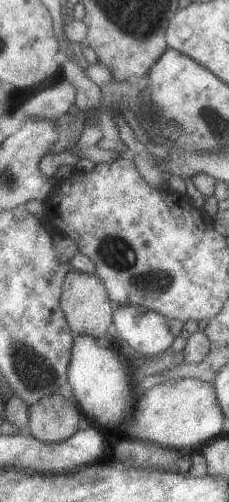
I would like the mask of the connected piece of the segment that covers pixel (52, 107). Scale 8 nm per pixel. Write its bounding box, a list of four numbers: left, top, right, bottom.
[18,79,76,120]

